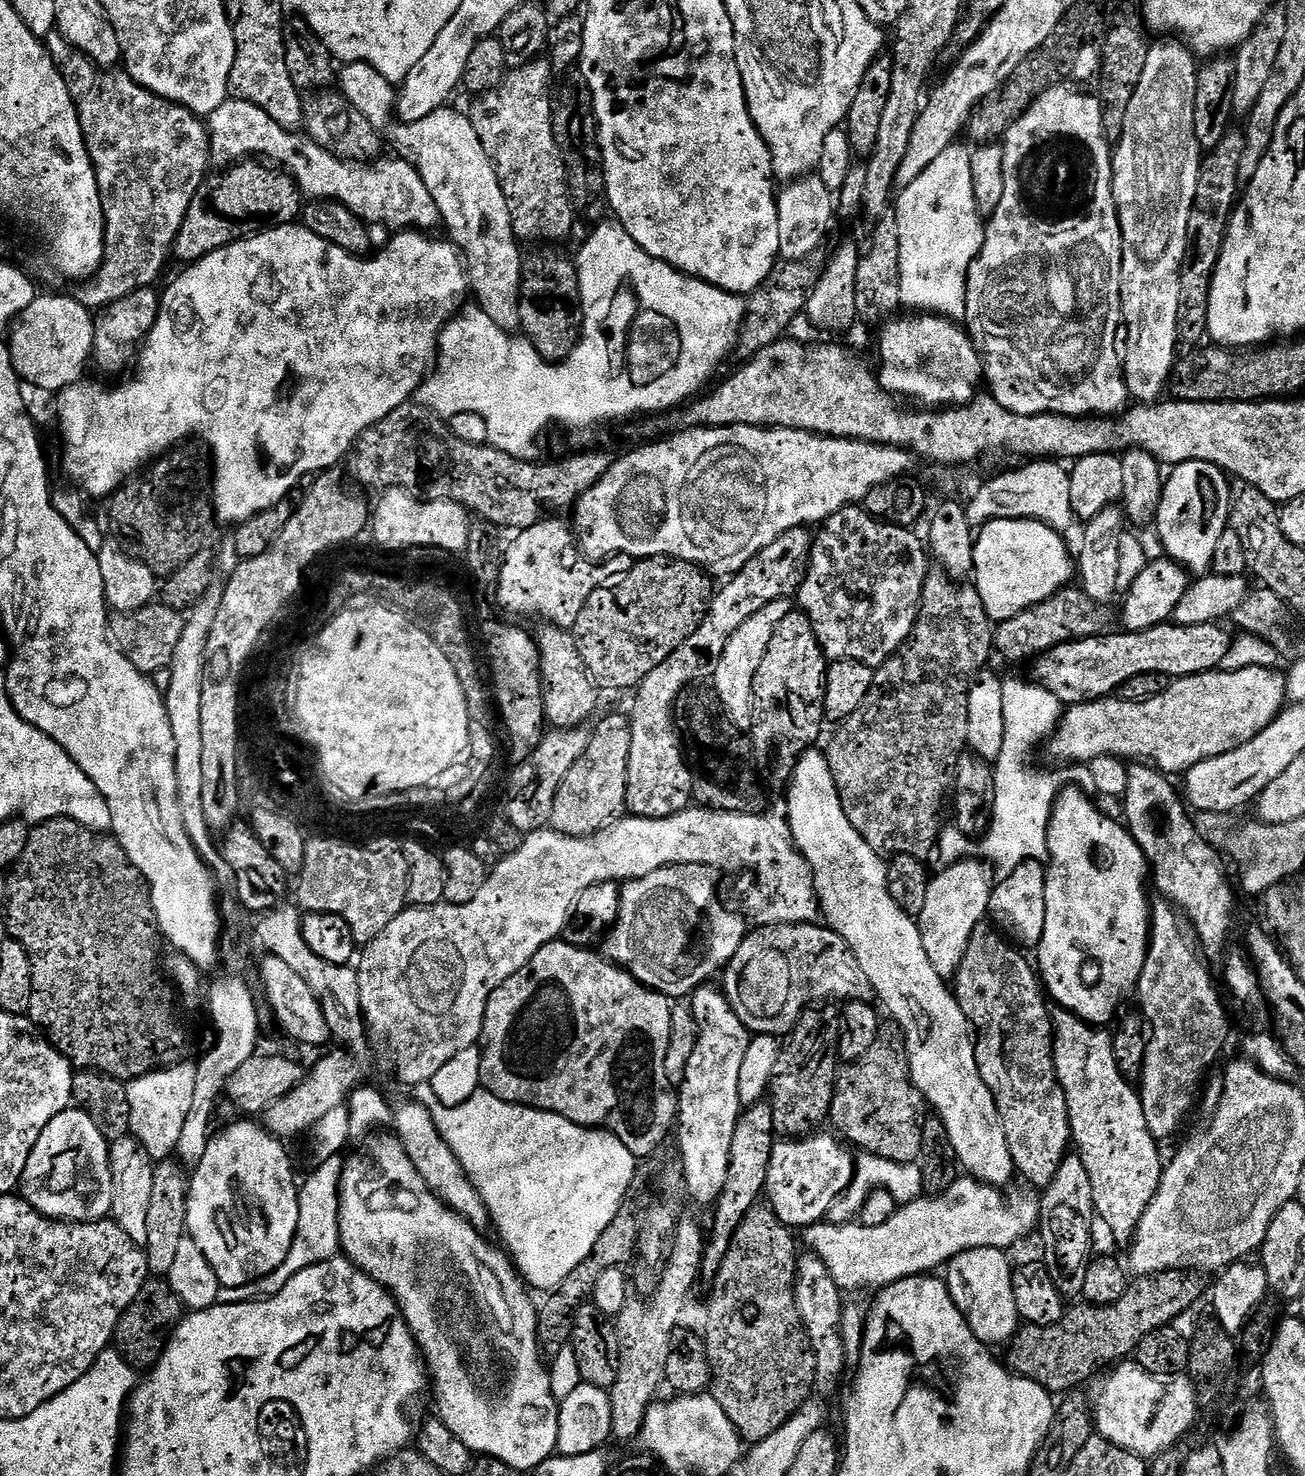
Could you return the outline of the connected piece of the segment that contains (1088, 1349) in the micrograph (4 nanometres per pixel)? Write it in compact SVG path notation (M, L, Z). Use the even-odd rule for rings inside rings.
M1168 1271L1156 1275L1145 1275L1125 1290L1122 1298L1116 1304L1100 1307L1083 1306L1077 1312L1069 1311L1060 1323L1054 1325L1028 1324L1021 1327L1017 1335L1010 1341L1007 1349L1006 1364L1017 1376L1025 1376L1036 1384L1041 1384L1047 1392L1059 1394L1084 1384L1103 1364L1115 1365L1125 1358L1131 1357L1136 1348L1147 1336L1154 1334L1160 1328L1175 1325L1179 1316L1197 1307L1200 1295L1204 1292L1204 1284L1199 1275L1191 1271Z

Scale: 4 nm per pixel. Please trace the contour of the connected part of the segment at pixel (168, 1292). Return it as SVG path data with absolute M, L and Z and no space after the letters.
M149 1279L140 1292L140 1297L124 1311L124 1317L116 1328L115 1343L117 1345L120 1343L119 1351L129 1364L140 1370L151 1369L163 1354L168 1340L171 1339L172 1333L176 1331L185 1315L184 1304L167 1279Z

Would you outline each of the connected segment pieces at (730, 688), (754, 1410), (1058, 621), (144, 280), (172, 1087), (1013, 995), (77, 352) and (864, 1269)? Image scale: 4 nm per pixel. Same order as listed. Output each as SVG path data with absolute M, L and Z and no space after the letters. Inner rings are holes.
M788 600L770 602L770 606L758 610L758 614L754 614L754 618L746 618L746 622L742 622L742 626L738 626L738 630L734 630L734 638L730 638L730 642L718 662L714 677L714 685L716 684L714 692L718 697L718 704L724 707L724 712L728 715L727 723L729 725L732 723L736 728L751 729L751 710L755 697L754 678L758 674L758 666L762 666L762 658L766 658L766 650L770 646L770 638L774 638L774 630L778 626L778 622L782 622L782 618L786 618L789 610Z
M758 1203L750 1210L742 1222L742 1226L737 1230L735 1238L732 1239L732 1248L728 1251L724 1259L724 1265L720 1268L720 1273L715 1277L714 1284L720 1293L712 1300L712 1305L708 1308L708 1337L702 1340L708 1350L708 1367L712 1369L712 1379L710 1381L710 1394L726 1410L726 1418L734 1422L734 1426L740 1432L741 1441L754 1445L759 1440L770 1438L790 1417L795 1416L805 1404L813 1399L812 1387L817 1387L816 1380L816 1358L809 1344L808 1333L804 1331L804 1323L801 1320L799 1307L796 1305L796 1285L798 1281L798 1257L796 1258L796 1240L793 1229L782 1221L772 1212L771 1207Z
M1061 590L1049 600L1043 600L1033 608L1022 610L1009 620L999 621L994 628L994 648L1008 660L1029 660L1049 653L1059 644L1066 644L1069 640L1079 640L1089 636L1099 636L1109 631L1108 623L1112 616L1103 603L1091 600L1084 591Z
M59 31L48 33L46 47L57 65L62 66L68 89L76 101L92 165L96 167L105 219L105 257L92 282L96 284L89 283L87 287L89 294L97 296L100 304L105 306L122 299L128 291L150 288L157 283L155 280L171 257L178 230L188 217L190 202L194 202L197 188L207 179L212 164L210 136L207 125L191 115L187 108L166 106L165 101L135 84L127 74L115 76L115 71L101 70L80 49L68 43Z
M185 1062L138 1077L129 1081L126 1086L131 1114L129 1131L143 1145L154 1162L158 1162L158 1152L162 1154L162 1160L166 1160L176 1149L193 1105L196 1076L196 1064Z
M984 922L979 924L970 938L969 948L954 977L954 995L966 1014L969 1025L978 1033L975 1037L976 1065L983 1082L996 1100L1015 1171L1020 1176L1024 1175L1034 1187L1044 1190L1058 1174L1073 1143L1066 1098L1052 1061L1054 1027L1052 1028L1052 1020L1048 1017L1048 1008L1044 1005L1046 996L1037 969L1032 964L1031 968L1027 958L1022 953L1015 952L1016 948L999 931L991 932L987 926L989 925Z
M37 295L32 305L27 306L24 312L15 317L10 331L7 333L6 343L8 353L12 359L12 369L20 377L25 385L33 384L36 388L41 388L44 392L59 394L63 388L68 388L72 384L79 384L85 379L84 367L89 366L93 359L95 322L93 313L88 313L88 308L84 304L79 304L76 300L71 300L68 296L44 296Z
M964 1174L941 1196L919 1198L897 1207L885 1224L821 1222L803 1229L802 1240L804 1236L815 1258L825 1264L845 1293L875 1284L897 1284L909 1276L935 1273L935 1268L943 1269L963 1252L979 1248L1012 1250L1023 1236L1035 1233L1041 1223L1041 1201L1036 1196L1007 1200L1003 1194L999 1187Z

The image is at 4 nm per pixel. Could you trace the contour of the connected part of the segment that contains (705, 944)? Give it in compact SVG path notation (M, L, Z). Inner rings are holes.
M671 864L669 868L658 870L654 874L650 874L641 880L627 881L618 892L620 910L615 917L614 923L611 925L610 931L607 933L607 936L609 936L608 941L604 944L604 948L602 947L603 955L611 960L612 963L618 964L621 968L627 970L630 975L635 977L639 984L645 984L648 988L653 988L655 992L660 992L663 996L669 998L677 998L676 996L688 998L691 997L692 993L695 992L697 988L705 987L705 985L711 981L708 979L710 979L715 972L720 974L727 969L737 950L730 942L720 939L719 931L723 928L723 921L720 907L716 904L715 896L712 894L712 879L710 877L714 874L715 871L706 865Z

